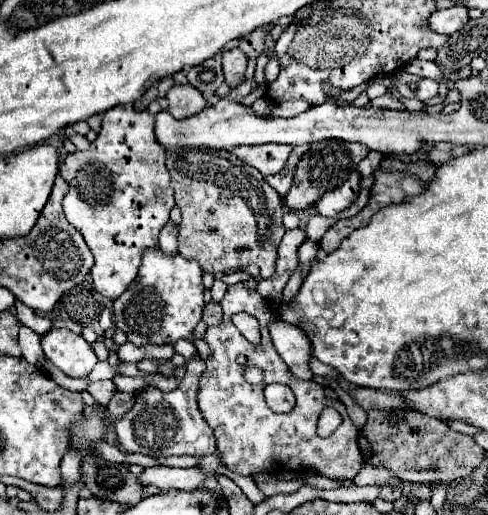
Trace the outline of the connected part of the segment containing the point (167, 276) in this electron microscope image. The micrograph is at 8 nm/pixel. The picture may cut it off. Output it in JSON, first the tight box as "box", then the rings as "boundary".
{"box":[114,250,204,346],"boundary":[[[146,250],[132,288],[114,300],[114,324],[134,346],[174,344],[176,340],[194,340],[192,330],[202,320],[204,310],[202,270],[186,258],[166,256],[162,250]]]}

